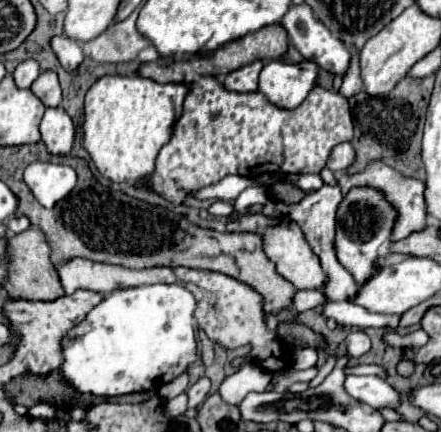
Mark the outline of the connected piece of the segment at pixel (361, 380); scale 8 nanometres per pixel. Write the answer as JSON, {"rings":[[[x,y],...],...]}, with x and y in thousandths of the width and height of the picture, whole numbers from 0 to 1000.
{"rings":[[[789,868],[780,896],[803,924],[825,928],[848,947],[902,947],[912,933],[907,910],[893,905],[889,891],[862,873]]]}

